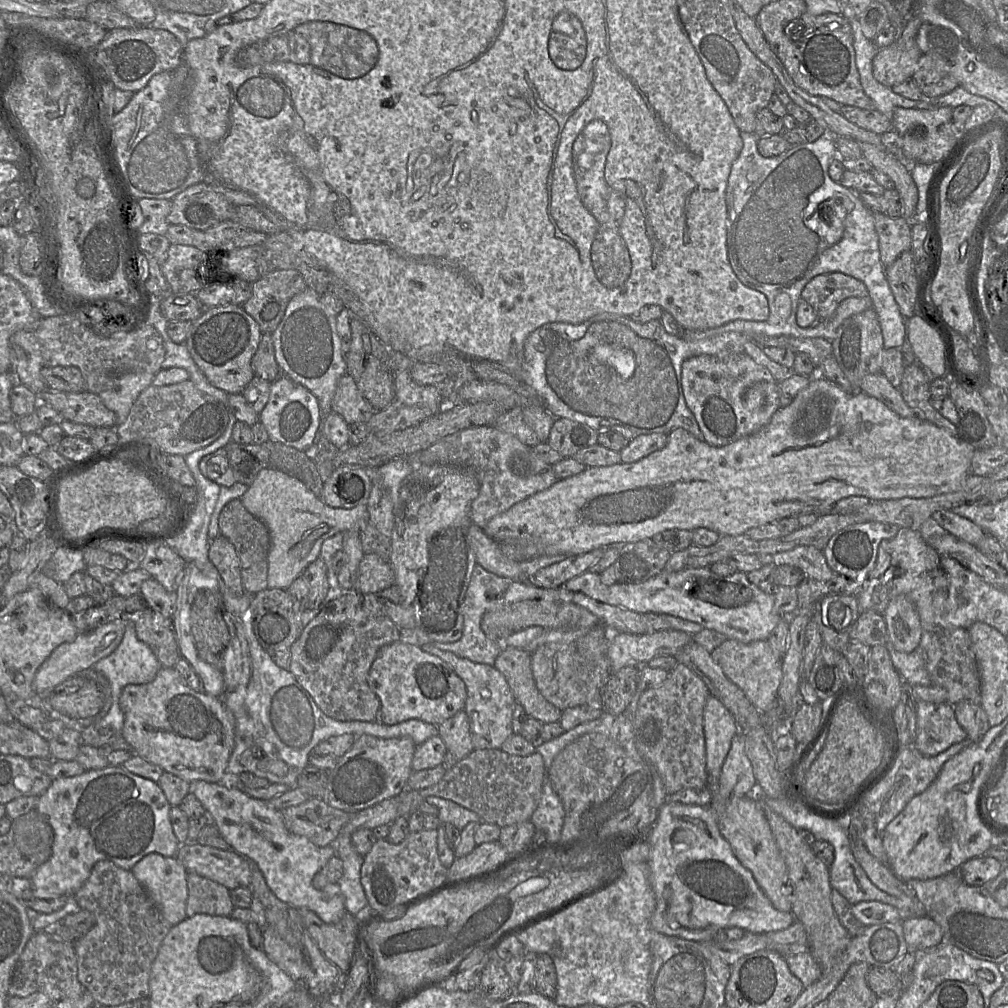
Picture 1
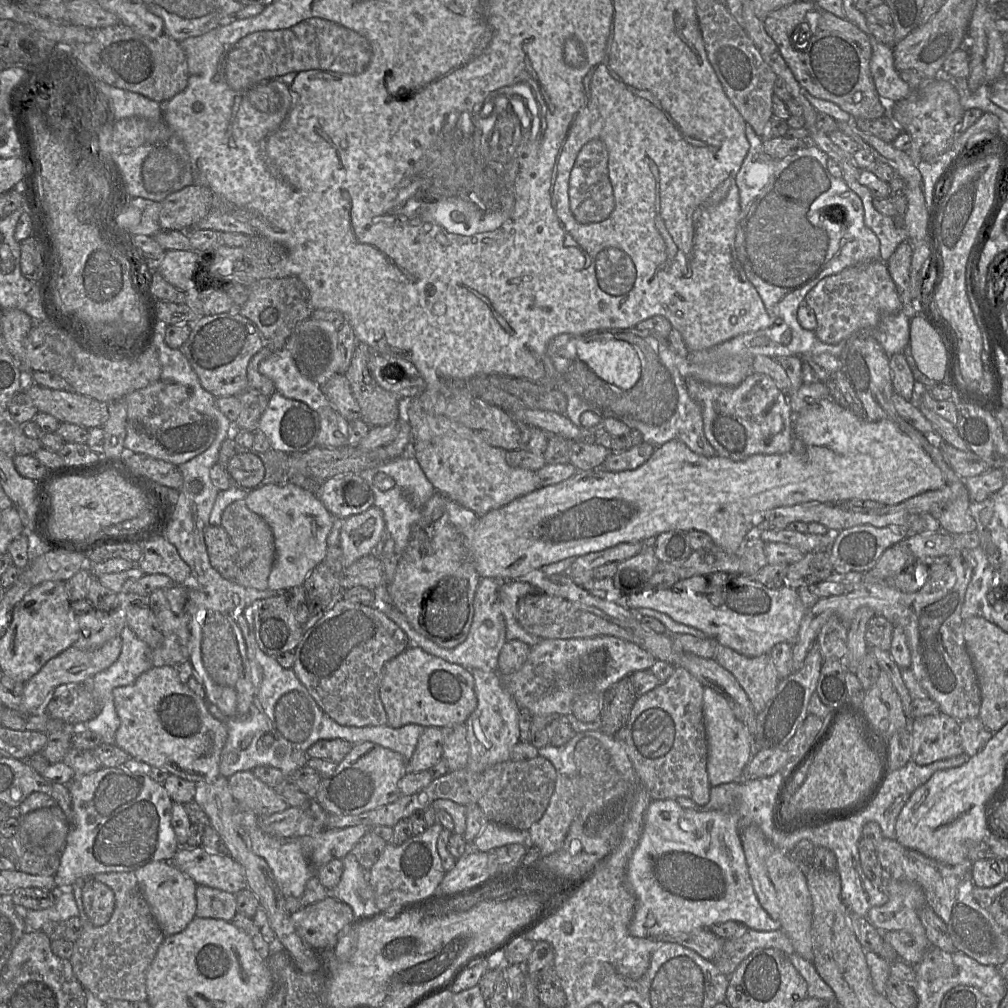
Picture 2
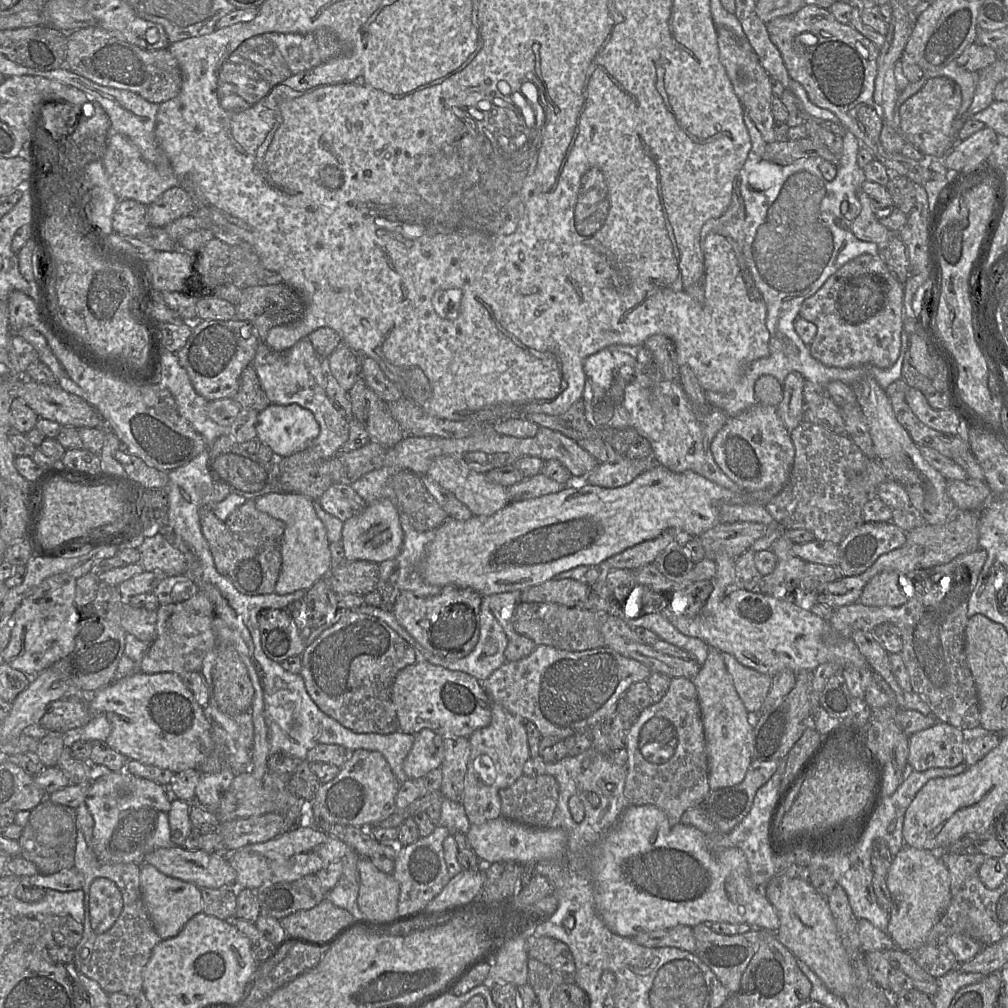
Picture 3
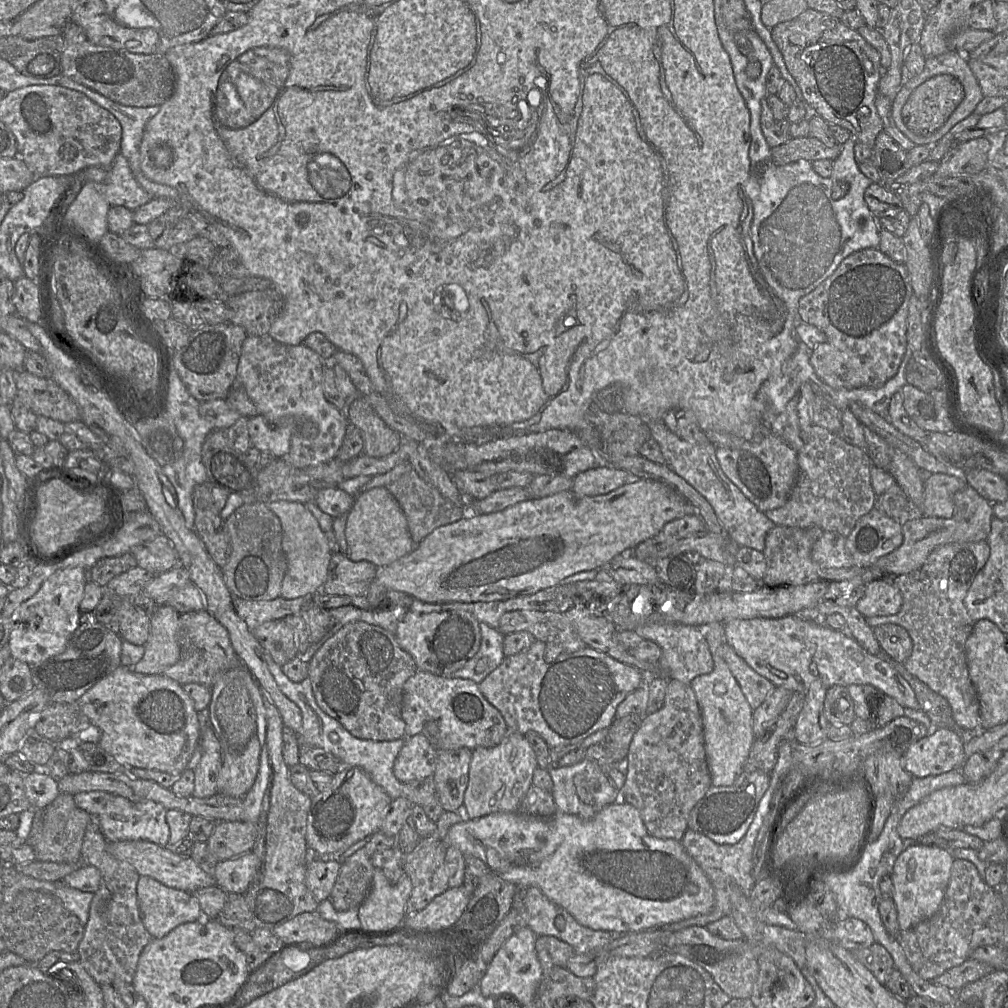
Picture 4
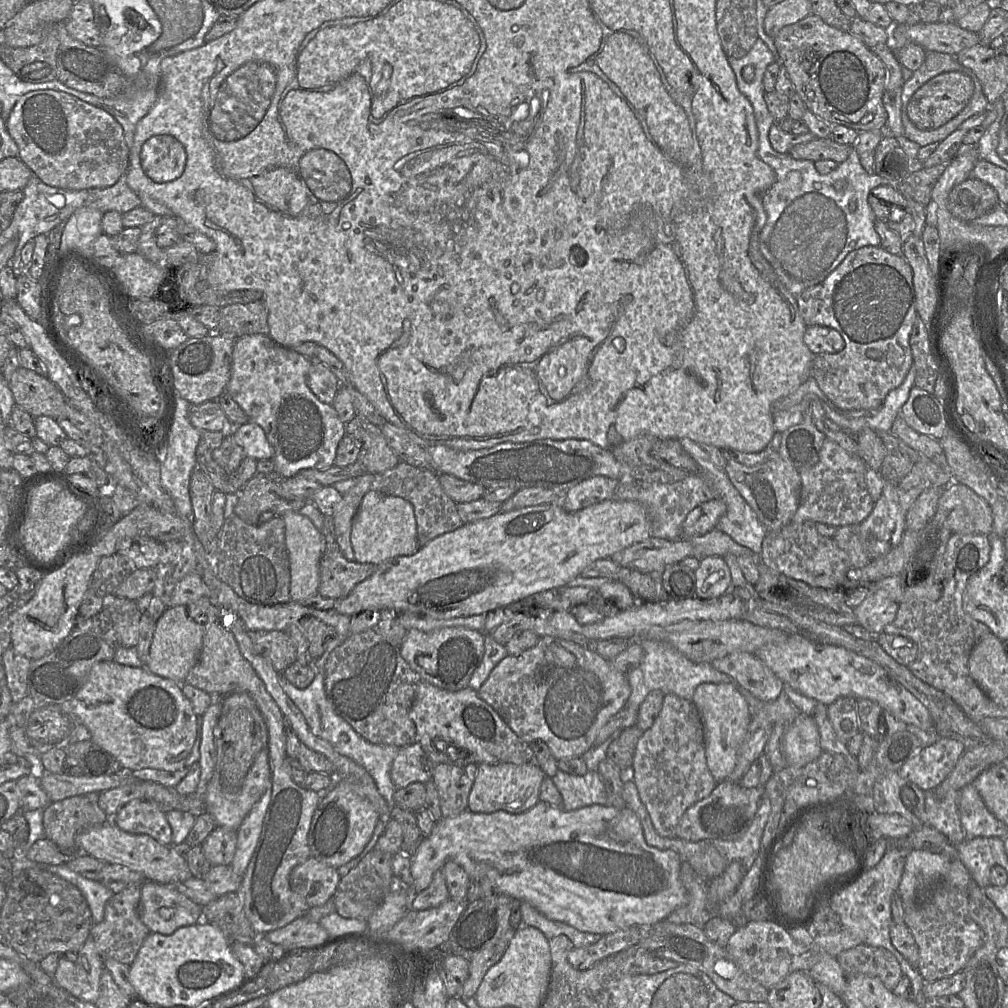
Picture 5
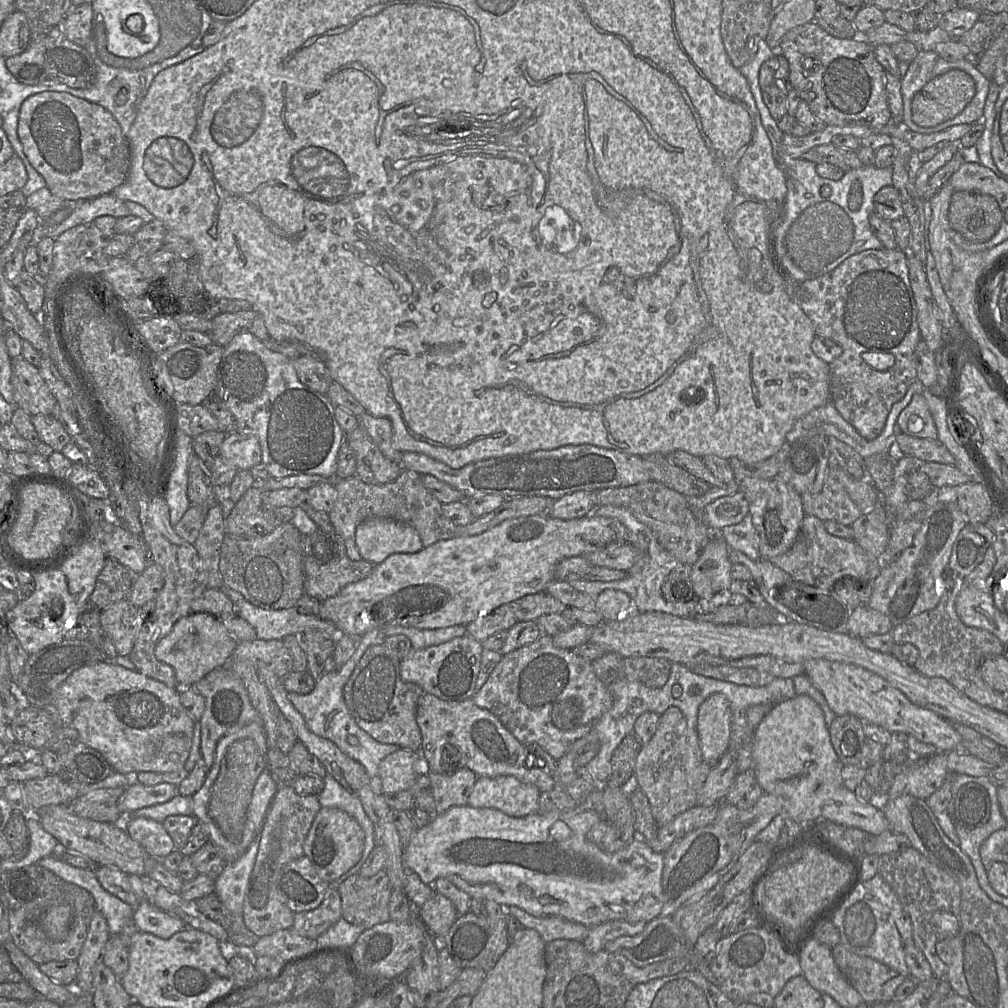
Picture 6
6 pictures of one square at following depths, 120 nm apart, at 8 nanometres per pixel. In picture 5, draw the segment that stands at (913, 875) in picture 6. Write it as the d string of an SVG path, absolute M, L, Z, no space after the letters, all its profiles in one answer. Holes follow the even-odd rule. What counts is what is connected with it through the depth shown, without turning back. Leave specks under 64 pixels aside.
M952 859L948 872L938 881L924 882L915 896L914 906L906 909L904 924L908 927L919 951L917 971L926 983L933 982L962 971L973 953L983 944L984 933L972 920L968 911L968 887L972 877L965 865L958 859Z

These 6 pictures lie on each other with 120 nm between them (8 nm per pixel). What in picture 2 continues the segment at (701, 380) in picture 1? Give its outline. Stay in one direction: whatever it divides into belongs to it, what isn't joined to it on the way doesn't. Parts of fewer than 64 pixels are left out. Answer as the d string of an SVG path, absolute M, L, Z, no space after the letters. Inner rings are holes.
M751 372L737 386L686 378L686 388L702 408L704 434L718 456L741 461L755 454L783 454L792 450L793 413L788 396L768 375Z

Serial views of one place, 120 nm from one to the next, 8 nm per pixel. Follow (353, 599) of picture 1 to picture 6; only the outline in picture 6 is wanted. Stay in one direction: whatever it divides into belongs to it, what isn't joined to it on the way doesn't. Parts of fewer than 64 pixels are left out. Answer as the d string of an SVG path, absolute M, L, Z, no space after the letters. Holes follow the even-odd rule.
M385 644L370 647L345 683L343 698L357 725L376 741L420 752L422 736L416 712L424 691L420 686L402 680L400 663L401 659Z

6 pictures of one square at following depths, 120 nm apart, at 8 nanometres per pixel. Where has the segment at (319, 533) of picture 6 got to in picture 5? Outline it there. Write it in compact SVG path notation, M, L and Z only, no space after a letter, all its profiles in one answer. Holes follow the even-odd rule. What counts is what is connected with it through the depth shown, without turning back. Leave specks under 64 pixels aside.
M326 543L326 550L320 561L318 594L340 600L349 595L356 585L369 578L375 569L376 566L370 563L347 560L337 543Z

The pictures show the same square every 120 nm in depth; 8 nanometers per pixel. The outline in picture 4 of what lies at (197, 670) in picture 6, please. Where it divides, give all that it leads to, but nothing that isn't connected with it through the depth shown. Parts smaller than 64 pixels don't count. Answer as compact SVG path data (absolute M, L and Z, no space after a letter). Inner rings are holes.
M160 605L150 616L149 637L142 659L130 668L136 674L156 675L180 658L180 614L169 605Z

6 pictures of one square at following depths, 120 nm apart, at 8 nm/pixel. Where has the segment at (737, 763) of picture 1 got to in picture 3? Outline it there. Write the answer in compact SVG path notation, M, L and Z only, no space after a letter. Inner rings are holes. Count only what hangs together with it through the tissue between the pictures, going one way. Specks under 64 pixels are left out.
M654 805L627 806L619 820L604 834L600 842L590 852L589 875L594 886L594 900L596 910L604 924L613 933L633 938L642 932L669 929L677 926L694 927L698 924L712 924L717 922L746 923L752 928L772 931L778 930L780 921L773 905L753 881L747 859L738 848L728 848L721 853L712 854L706 847L705 835L693 826L682 823L671 825L665 813Z

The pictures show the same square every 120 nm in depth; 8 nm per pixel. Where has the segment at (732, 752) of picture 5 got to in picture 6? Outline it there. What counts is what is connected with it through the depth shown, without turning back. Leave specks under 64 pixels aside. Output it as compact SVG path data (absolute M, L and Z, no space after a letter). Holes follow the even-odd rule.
M715 693L698 708L697 732L704 761L715 766L727 751L731 733L731 709L722 694Z

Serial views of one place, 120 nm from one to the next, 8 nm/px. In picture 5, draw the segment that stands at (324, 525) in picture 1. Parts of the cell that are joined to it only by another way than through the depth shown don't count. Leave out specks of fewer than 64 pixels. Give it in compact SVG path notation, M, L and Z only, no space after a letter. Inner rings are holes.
M289 511L282 515L285 522L286 549L289 555L291 601L301 602L316 594L320 585L320 561L326 550L326 541L313 522L300 512Z

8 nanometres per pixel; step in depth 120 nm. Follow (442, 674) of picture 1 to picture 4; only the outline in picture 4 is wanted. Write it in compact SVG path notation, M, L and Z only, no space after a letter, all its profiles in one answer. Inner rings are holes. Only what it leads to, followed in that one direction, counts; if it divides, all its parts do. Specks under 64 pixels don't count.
M421 670L404 684L402 718L406 724L406 737L423 734L438 751L454 749L458 745L467 745L472 751L478 747L491 748L498 745L509 731L501 713L484 697L476 682L457 677L442 677Z

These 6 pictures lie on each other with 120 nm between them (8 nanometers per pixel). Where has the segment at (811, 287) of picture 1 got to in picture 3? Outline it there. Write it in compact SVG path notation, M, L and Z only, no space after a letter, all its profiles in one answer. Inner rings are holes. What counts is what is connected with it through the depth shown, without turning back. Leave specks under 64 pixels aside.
M880 253L862 254L850 260L801 305L799 315L817 327L809 345L811 355L828 367L890 368L901 349L903 295L904 285L890 271Z

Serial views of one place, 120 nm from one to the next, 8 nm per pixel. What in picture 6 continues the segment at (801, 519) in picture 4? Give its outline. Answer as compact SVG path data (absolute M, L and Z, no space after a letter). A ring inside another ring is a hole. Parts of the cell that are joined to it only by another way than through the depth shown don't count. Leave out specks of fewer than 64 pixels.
M828 466L827 477L819 493L801 495L802 506L805 515L817 517L821 521L834 520L851 526L863 514L836 479L837 467L839 466Z

